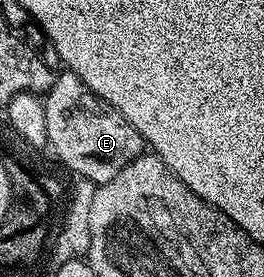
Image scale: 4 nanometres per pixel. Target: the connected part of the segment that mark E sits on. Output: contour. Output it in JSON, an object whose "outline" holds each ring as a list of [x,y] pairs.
{"outline":[[[63,71],[53,87],[48,89],[43,102],[47,144],[64,161],[75,177],[93,181],[96,186],[109,183],[121,167],[137,159],[145,151],[145,142],[133,126],[109,103],[105,103],[77,74]]]}

